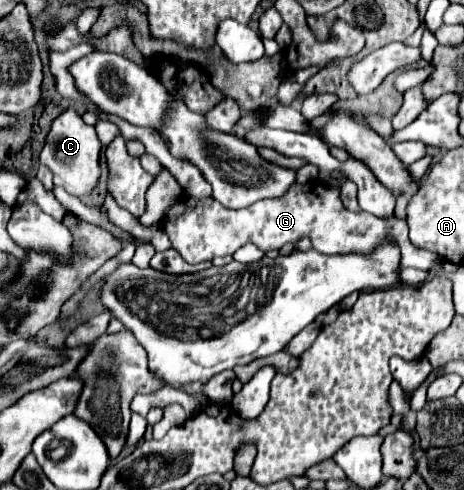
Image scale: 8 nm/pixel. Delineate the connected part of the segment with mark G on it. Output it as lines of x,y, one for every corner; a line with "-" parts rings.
295,184
291,190
275,200
261,200
249,208
231,210
223,204
215,202
215,198
191,198
183,196
179,202
169,206
161,218
161,228
167,232
173,248
183,256
185,262
197,264
205,260
213,260
215,256
233,254
239,246
253,242
263,252
279,250
287,242
297,242
303,236
309,236
313,248
323,254
349,254
361,252
367,254
375,246
383,242
383,238
391,236
401,250
401,266
413,266
419,270
431,270
433,262
441,260
435,252
417,248
411,244
407,236
407,222
399,218
381,220
375,216
359,216
357,212
349,212
341,198
339,188
331,190
319,184

